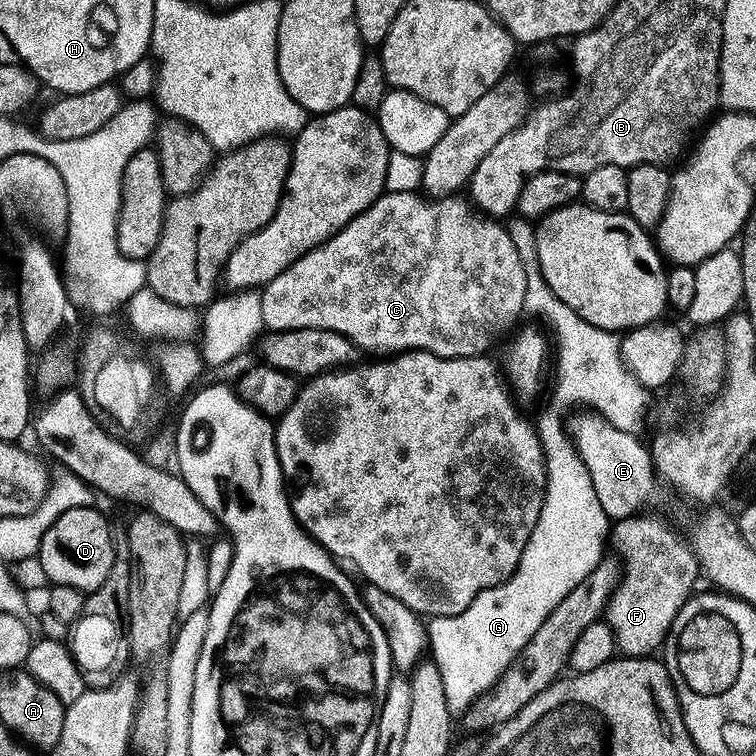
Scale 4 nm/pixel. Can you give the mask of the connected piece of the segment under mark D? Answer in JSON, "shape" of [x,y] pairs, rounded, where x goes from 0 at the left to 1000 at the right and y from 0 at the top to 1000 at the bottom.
{"shape":[[[128,672],[87,675],[60,704],[50,737],[69,772],[91,772],[115,786],[140,770],[140,759],[146,759],[146,749],[153,742],[153,721],[142,685]]]}

